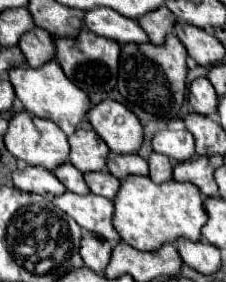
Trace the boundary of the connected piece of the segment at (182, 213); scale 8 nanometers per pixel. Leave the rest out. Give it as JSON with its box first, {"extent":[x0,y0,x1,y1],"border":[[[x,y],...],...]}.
{"extent":[115,175,207,251],"border":[[[131,175],[121,181],[121,189],[115,197],[115,229],[121,241],[139,251],[155,251],[165,243],[177,243],[179,239],[199,241],[201,229],[207,223],[205,197],[197,185],[191,183],[153,183],[149,177]]]}

